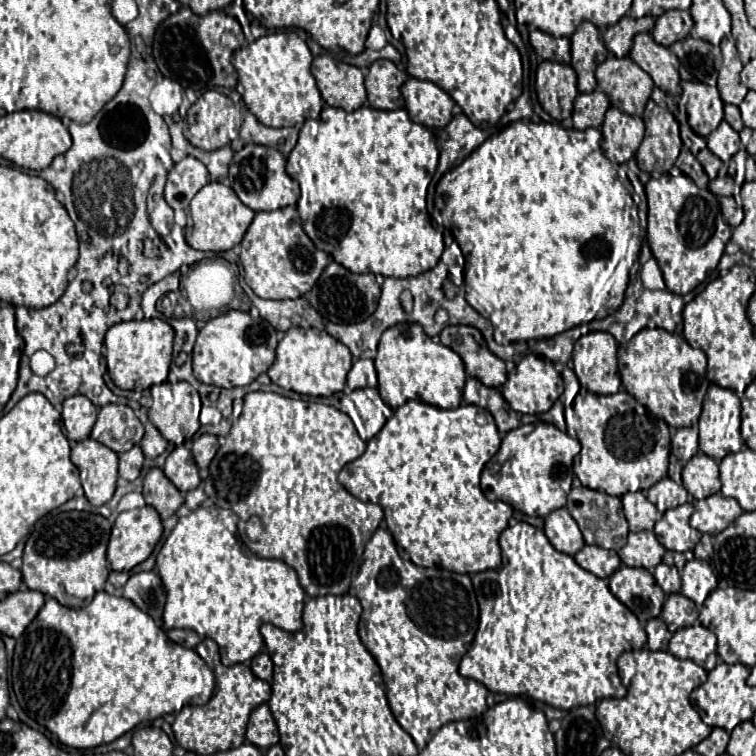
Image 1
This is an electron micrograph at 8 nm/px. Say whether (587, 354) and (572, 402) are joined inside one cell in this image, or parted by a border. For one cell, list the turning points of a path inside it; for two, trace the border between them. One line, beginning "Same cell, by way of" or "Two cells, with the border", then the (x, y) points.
Two cells, with the border (574, 370), (579, 383), (581, 383), (581, 387), (591, 393), (614, 395), (623, 389)

